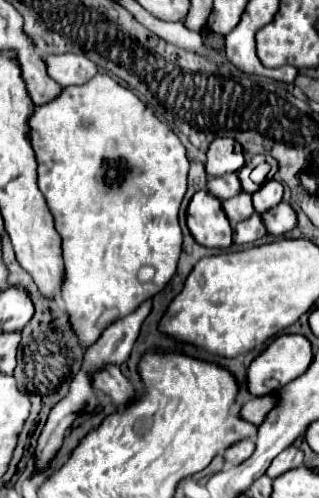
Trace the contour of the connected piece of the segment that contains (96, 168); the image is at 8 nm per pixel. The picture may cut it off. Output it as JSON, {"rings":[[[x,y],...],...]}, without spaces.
{"rings":[[[97,73],[97,77],[93,77],[91,81],[87,81],[81,87],[61,89],[61,93],[45,105],[35,105],[35,109],[27,121],[27,127],[29,127],[29,141],[35,151],[35,159],[37,159],[39,191],[43,193],[45,201],[49,205],[49,211],[55,219],[55,229],[61,235],[61,251],[63,251],[63,267],[65,267],[61,297],[67,303],[71,323],[77,329],[81,343],[85,343],[89,347],[103,333],[103,329],[107,325],[137,311],[137,307],[143,301],[151,299],[155,293],[159,293],[169,283],[169,279],[175,275],[179,253],[181,253],[181,243],[183,243],[183,235],[181,235],[181,227],[179,227],[179,205],[181,205],[181,199],[187,189],[189,161],[185,157],[185,147],[181,145],[177,135],[167,125],[163,125],[153,115],[153,111],[139,101],[139,97],[135,93],[131,93],[129,89],[125,89],[123,85],[119,85],[113,77],[109,77],[105,73]]]}

